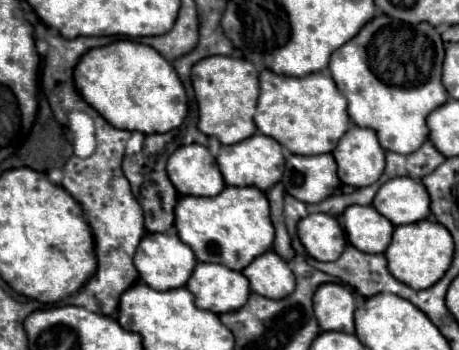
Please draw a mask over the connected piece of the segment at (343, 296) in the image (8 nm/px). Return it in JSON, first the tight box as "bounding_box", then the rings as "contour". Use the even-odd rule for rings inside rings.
{"bounding_box":[313,284,355,334],"contour":[[[321,284],[313,296],[315,318],[321,330],[339,330],[355,334],[355,296],[341,284]]]}

